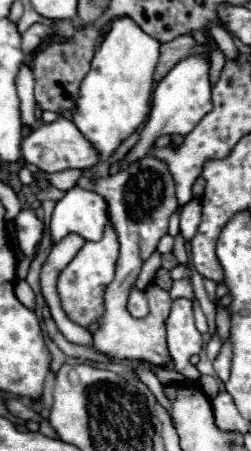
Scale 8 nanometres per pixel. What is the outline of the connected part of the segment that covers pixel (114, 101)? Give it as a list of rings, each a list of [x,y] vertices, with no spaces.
[[[127,16],[115,18],[109,32],[103,36],[103,42],[91,62],[91,70],[81,82],[73,110],[73,122],[97,150],[99,162],[107,162],[121,142],[129,138],[147,118],[159,46],[159,40],[145,34]]]

